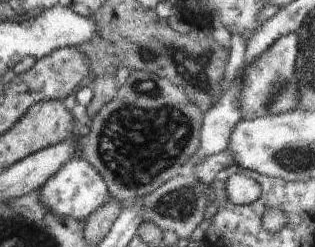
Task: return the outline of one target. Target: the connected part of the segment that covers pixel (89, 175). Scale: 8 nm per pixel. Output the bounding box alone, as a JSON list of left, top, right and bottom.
[40,157,110,221]

